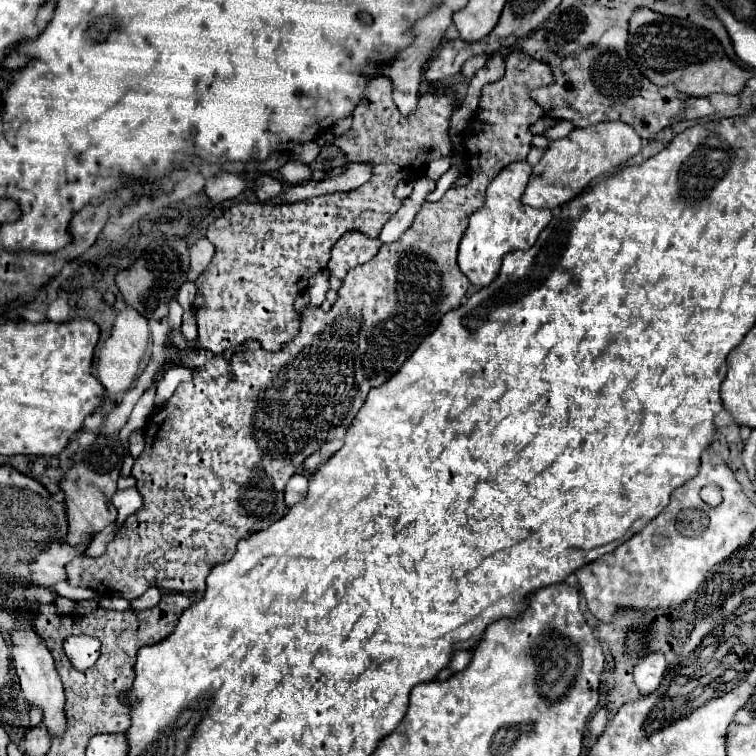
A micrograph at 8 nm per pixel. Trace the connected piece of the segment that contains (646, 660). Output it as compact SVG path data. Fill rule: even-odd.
M647 652L645 656L641 656L633 670L633 678L641 694L651 694L653 690L657 690L665 670L667 670L667 662L661 652Z

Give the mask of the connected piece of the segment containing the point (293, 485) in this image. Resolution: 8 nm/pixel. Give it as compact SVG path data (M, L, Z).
M295 474L291 476L291 480L287 482L287 490L285 490L285 504L291 508L293 504L301 502L307 494L307 476L305 474Z

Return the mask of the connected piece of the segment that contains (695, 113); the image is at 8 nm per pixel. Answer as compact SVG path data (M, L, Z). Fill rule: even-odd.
M687 98L685 118L705 118L709 114L715 114L715 108L707 98Z

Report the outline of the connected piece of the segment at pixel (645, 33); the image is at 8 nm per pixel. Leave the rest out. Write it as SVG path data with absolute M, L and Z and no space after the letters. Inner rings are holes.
M639 8L629 24L629 54L639 70L657 86L673 84L687 96L709 94L741 94L751 72L737 66L727 54L721 40L689 20L663 16L647 8Z

